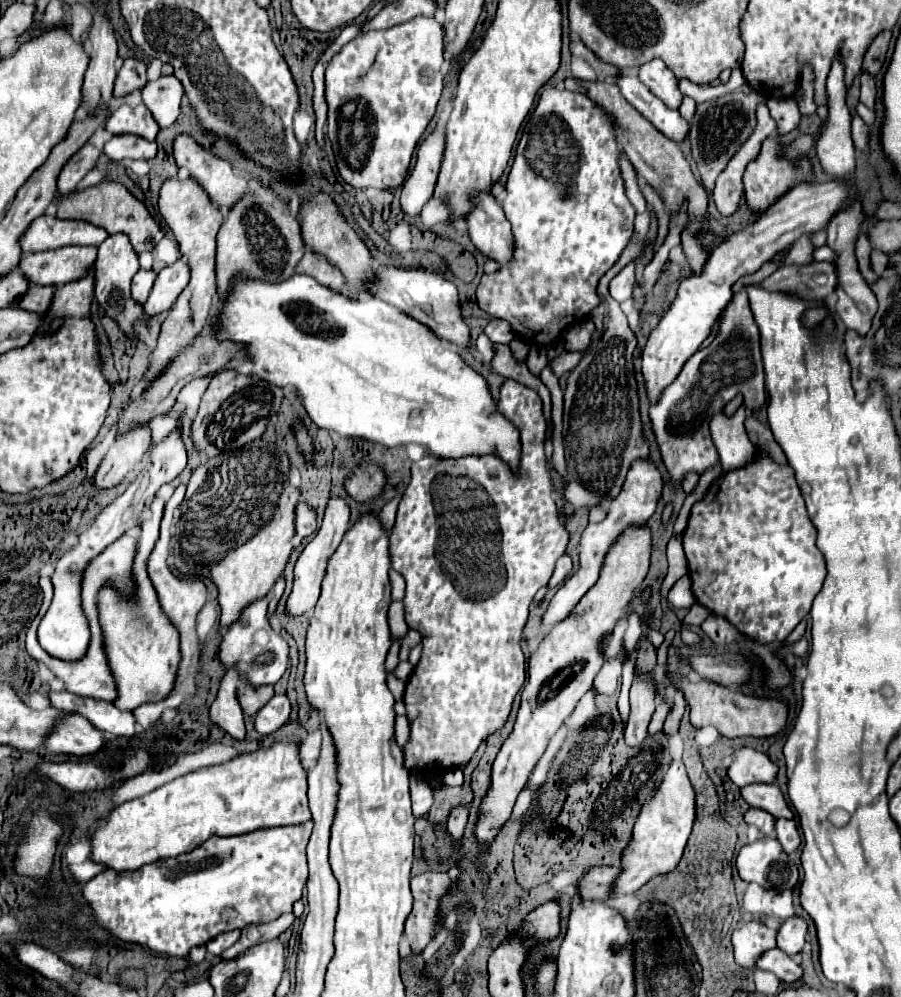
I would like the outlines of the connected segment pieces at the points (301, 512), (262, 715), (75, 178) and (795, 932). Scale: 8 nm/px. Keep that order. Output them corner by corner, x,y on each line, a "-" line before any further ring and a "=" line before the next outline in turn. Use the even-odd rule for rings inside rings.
299,502
295,508
295,534
299,538
305,538
305,536
313,534
315,530
317,530
315,512
305,502
=
273,696
257,714
255,714
255,730
259,734
273,734
279,730
289,718
291,706
287,696
=
87,142
83,148
79,148
67,160
67,164
61,168
57,176
57,198
67,196
77,186
77,182
95,166
97,158
99,158
99,150
93,144
=
799,916
787,918
777,930
777,948
781,948
789,956
799,954
805,942
805,934
807,934
807,922
803,918

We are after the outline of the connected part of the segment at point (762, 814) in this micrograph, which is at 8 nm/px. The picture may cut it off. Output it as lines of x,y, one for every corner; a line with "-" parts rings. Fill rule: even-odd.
749,808
747,814
745,814
745,822
757,826
763,834
773,834
773,830
775,830
775,828
773,828
775,818
773,818
769,812
759,810
759,808

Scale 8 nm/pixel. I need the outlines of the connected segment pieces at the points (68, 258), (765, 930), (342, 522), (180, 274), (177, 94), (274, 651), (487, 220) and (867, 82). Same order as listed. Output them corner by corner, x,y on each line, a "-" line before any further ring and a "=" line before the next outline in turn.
65,246
47,252
25,254
19,262
19,270
29,284
59,286
81,278
95,258
95,246
=
761,920
739,922
739,926
733,930
731,942
735,948
737,964
753,968
761,952
775,948
775,932
769,926
765,926
=
331,498
329,500
329,506
325,510
325,516
323,516
323,522
317,530
317,534
313,536
313,540
303,548
301,556
297,558
295,562
295,580
293,580
293,588
291,588
291,594
287,596
287,602
285,602
285,612
291,616
291,618
297,618
309,610
315,608
317,604
317,598
319,598
319,592
321,592
321,582
323,582
323,576
325,576
325,568
327,568
327,562
331,558
331,554
335,552
337,544
341,544
345,532
349,530
349,506
345,504
345,500
341,498
=
179,258
175,264
165,266
157,274
153,290
147,298
147,302
143,304
145,314
155,316
155,314
167,312
175,304
181,290
187,286
189,276
191,276
191,272
189,272
189,264
185,258
=
161,76
155,82
147,82
143,88
143,104
151,110
155,122
161,128
171,126
179,116
179,106
185,90
175,76
=
261,598
253,602
249,608
245,608
237,624
233,624
233,628
229,628
229,632
223,634
221,644
219,644
219,654
217,654
225,670
237,668
239,678
247,680
253,688
277,684
277,680
285,674
287,660
289,660
287,642
279,634
273,632
267,620
267,604
269,604
267,598
=
479,194
473,198
475,208
467,216
471,242
479,252
497,264
509,264
513,260
515,240
509,220
491,194
=
861,70
859,80
861,80
861,102
867,104
869,108
873,108
873,104
875,104
875,82
867,70

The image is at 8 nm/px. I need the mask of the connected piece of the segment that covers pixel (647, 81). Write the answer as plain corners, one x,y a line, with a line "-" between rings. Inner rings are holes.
651,60
639,66
637,76
669,108
679,108
681,92
677,90
677,78
673,76
673,72
669,72
663,60

